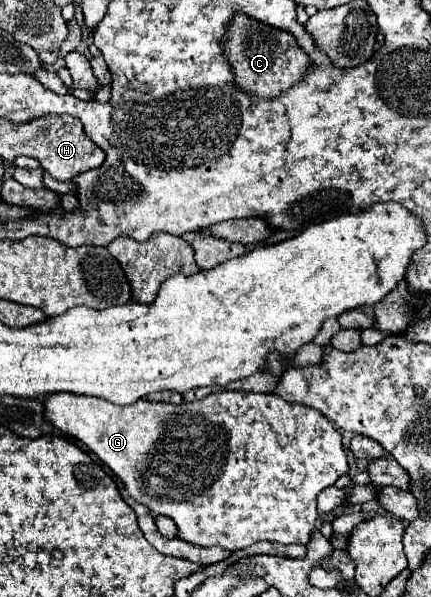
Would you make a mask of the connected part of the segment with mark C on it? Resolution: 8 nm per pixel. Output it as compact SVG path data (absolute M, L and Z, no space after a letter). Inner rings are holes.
M235 16L235 20L229 26L229 34L225 38L223 48L225 56L233 66L235 82L239 84L239 88L263 98L287 92L289 86L293 86L307 74L309 56L297 46L291 34L271 28L267 24L259 24L257 20L247 16Z

